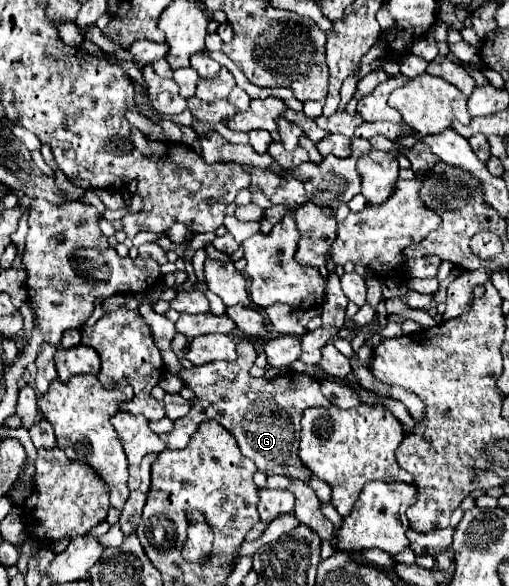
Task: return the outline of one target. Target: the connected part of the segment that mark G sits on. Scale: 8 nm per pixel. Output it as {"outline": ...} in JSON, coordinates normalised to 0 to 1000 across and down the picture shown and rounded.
{"outline":[[[475,580],[464,587],[468,611],[460,618],[413,618],[397,625],[381,625],[373,631],[338,635],[350,642],[361,659],[381,669],[377,696],[361,713],[342,720],[342,734],[322,741],[326,765],[358,768],[365,765],[373,744],[401,717],[432,720],[464,751],[479,778],[499,785],[511,805],[523,812],[554,809],[585,816],[621,840],[629,857],[648,857],[648,829],[617,812],[585,778],[585,754],[589,754],[589,713],[593,703],[609,693],[644,693],[648,686],[629,669],[629,652],[605,638],[566,635],[538,645],[499,645],[491,628],[507,608],[507,597],[487,584]]]}

